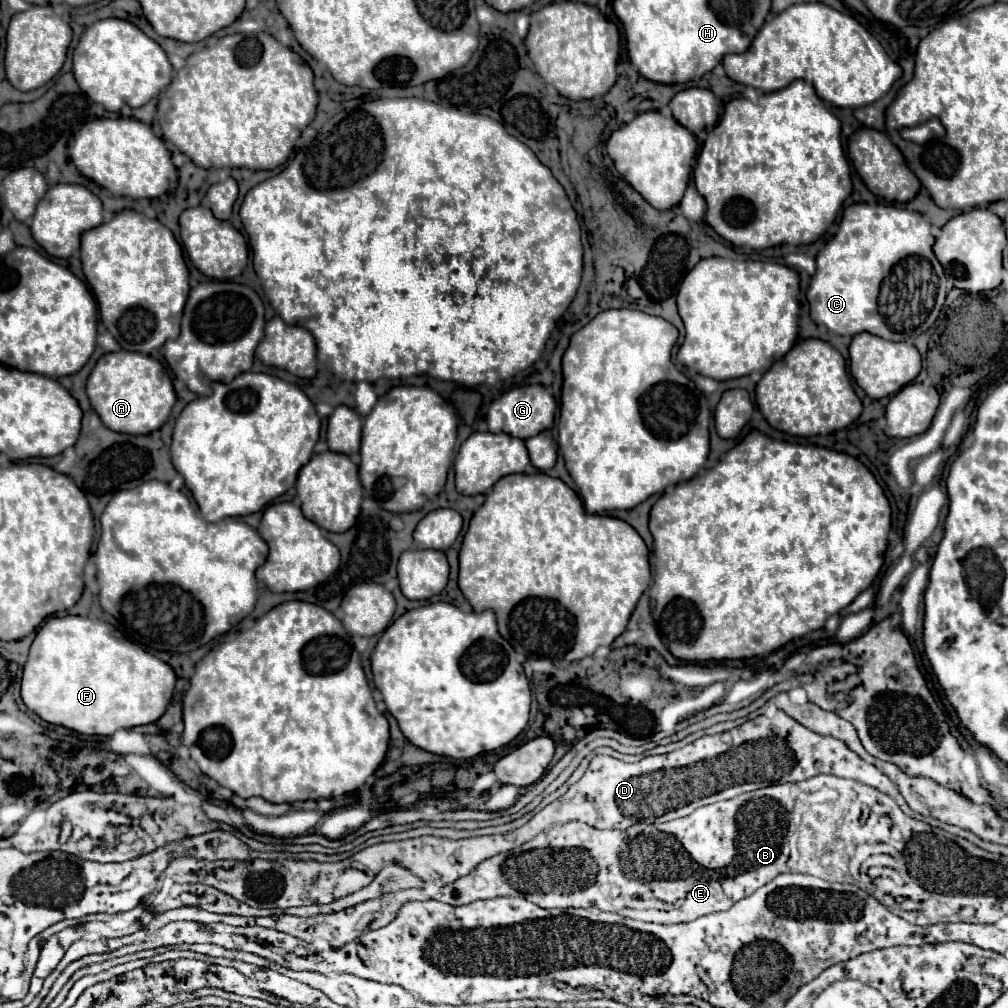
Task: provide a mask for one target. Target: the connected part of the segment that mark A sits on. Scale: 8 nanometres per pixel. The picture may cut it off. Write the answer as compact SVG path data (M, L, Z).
M124 350L104 354L96 362L86 384L86 394L104 426L122 434L150 434L158 430L176 402L172 380L158 360Z

